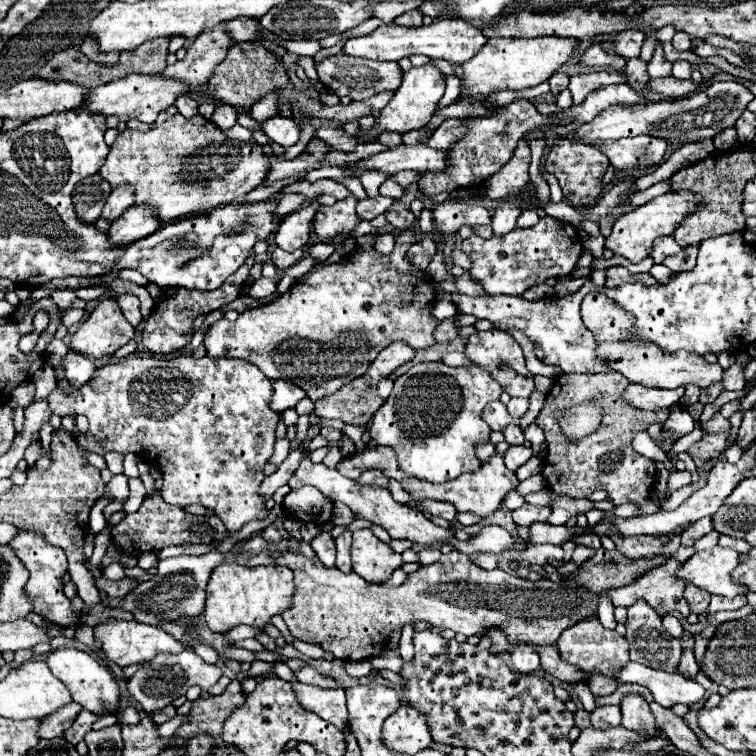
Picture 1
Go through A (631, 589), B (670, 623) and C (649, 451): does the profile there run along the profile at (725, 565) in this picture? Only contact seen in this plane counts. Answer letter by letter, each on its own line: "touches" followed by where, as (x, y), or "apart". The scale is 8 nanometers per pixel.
A: touches (679, 577)
B: apart
C: apart

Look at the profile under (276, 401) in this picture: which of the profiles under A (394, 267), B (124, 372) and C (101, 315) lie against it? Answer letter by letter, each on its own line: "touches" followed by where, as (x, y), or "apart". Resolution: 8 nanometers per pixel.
A: touches (292, 383)
B: touches (270, 398)
C: apart

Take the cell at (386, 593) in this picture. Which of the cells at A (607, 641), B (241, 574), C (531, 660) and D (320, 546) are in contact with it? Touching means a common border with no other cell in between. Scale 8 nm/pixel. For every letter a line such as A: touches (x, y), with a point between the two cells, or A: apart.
A: touches (573, 625)
B: touches (293, 582)
C: touches (523, 643)
D: touches (324, 562)

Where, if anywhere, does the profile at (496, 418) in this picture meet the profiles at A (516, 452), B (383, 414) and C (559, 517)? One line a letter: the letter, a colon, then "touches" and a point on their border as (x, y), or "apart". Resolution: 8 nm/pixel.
A: apart
B: touches (482, 416)
C: apart

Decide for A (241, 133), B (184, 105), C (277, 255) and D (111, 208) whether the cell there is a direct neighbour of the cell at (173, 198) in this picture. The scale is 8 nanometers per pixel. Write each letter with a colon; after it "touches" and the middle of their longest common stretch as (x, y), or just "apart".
A: touches (236, 139)
B: touches (187, 117)
C: apart
D: touches (132, 187)

